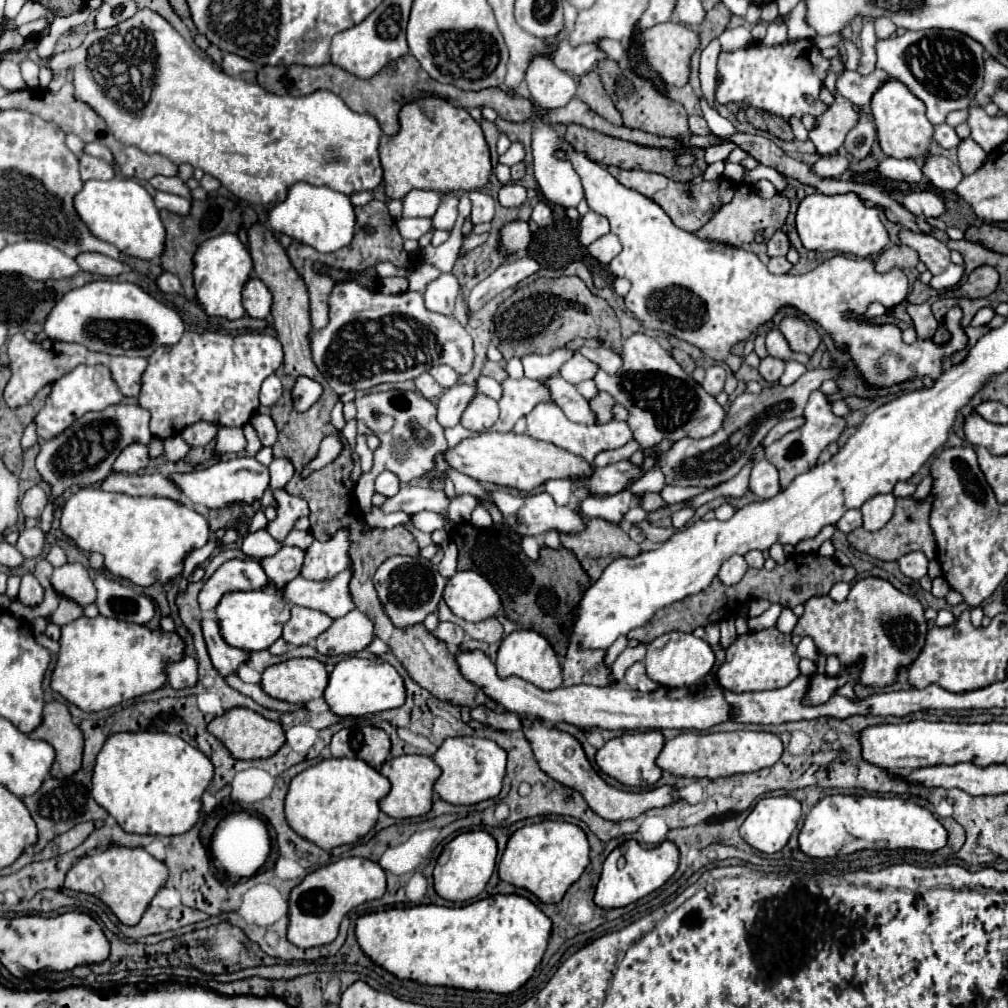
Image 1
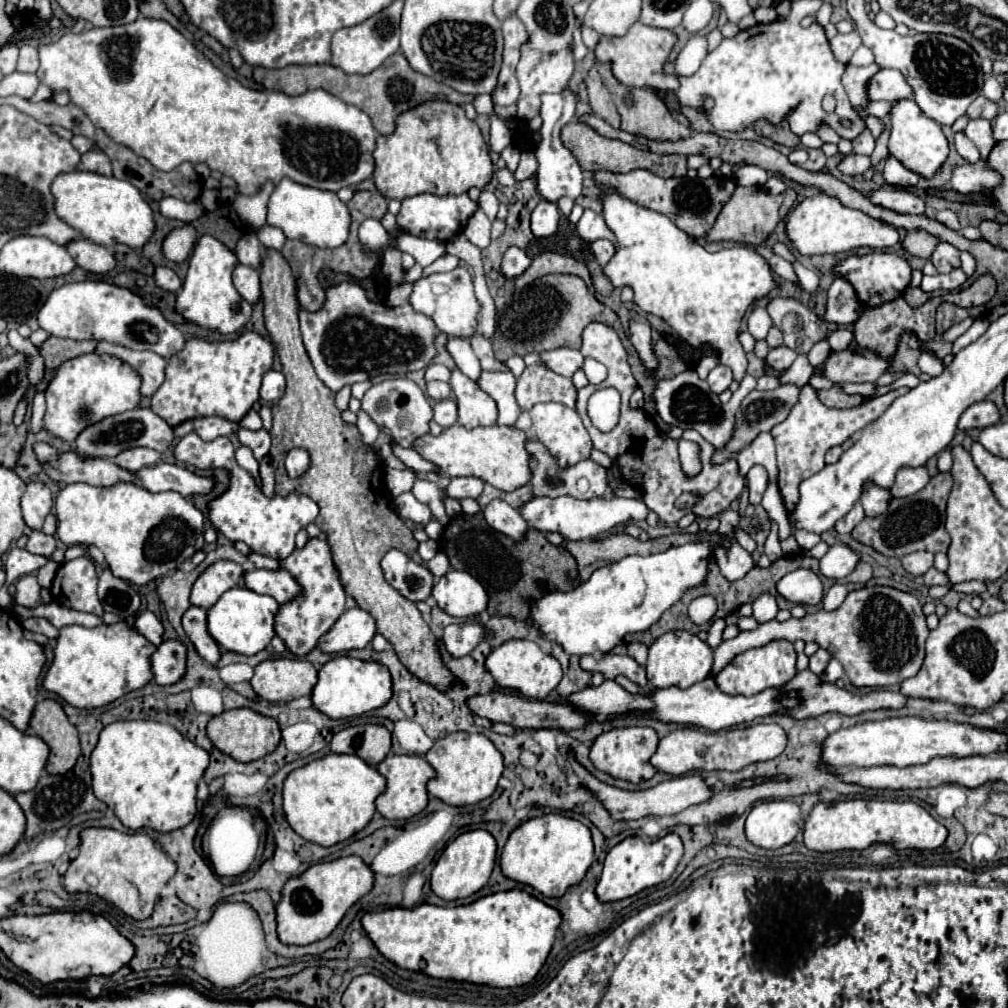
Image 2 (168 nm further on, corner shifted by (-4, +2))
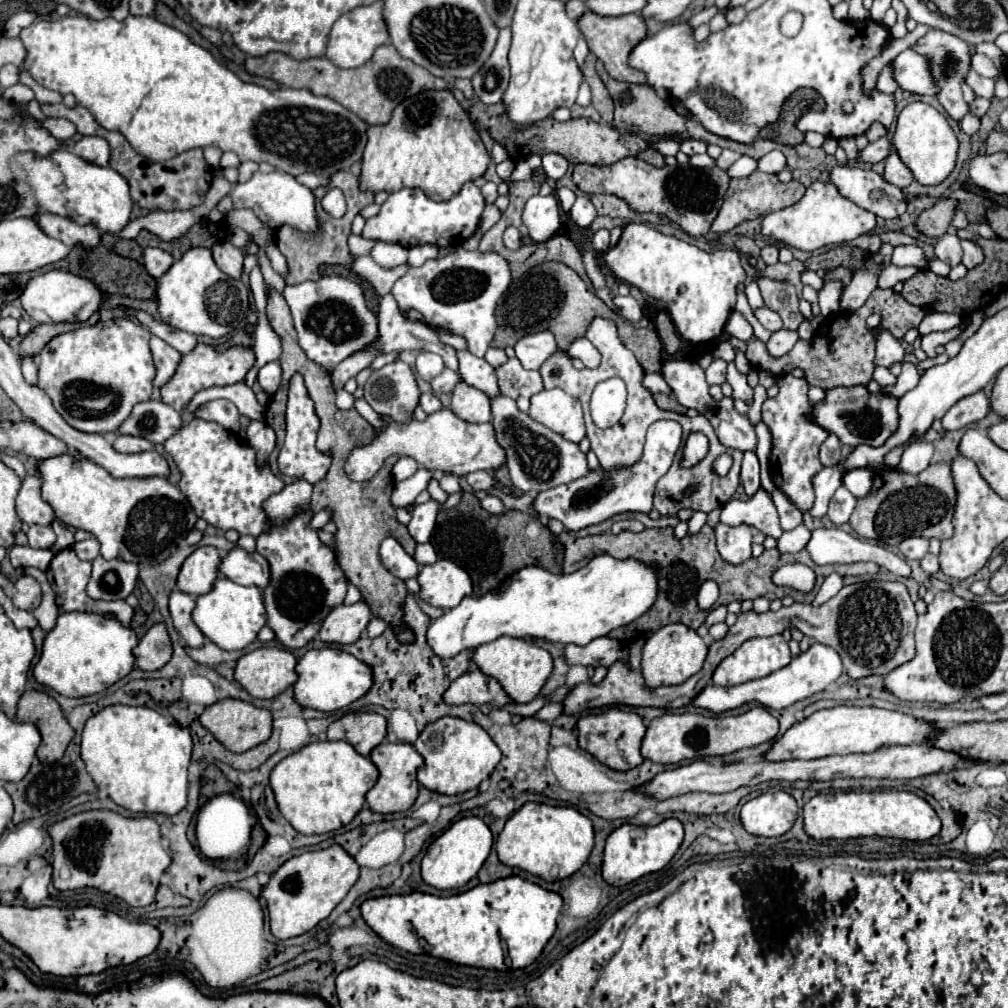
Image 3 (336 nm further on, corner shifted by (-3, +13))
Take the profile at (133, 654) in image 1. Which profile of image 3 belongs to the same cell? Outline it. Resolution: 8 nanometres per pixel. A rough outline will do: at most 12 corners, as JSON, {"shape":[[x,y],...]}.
{"shape":[[62,613],[34,679],[64,697],[134,669],[138,637],[116,619]]}

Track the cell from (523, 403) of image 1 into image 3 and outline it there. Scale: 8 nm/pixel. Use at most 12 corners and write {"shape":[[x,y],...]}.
{"shape":[[456,351],[458,373],[488,397],[500,395],[492,365]]}

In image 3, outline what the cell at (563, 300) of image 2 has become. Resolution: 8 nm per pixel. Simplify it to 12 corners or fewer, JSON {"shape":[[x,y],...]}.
{"shape":[[542,263],[498,301],[492,347],[544,329],[560,351],[592,317],[616,323],[646,373],[660,373],[662,341],[614,313],[564,263]]}

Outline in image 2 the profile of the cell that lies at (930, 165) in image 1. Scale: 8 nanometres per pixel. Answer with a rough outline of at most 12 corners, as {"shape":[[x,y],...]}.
{"shape":[[987,162],[951,170],[949,186],[971,194],[997,186],[1001,176]]}

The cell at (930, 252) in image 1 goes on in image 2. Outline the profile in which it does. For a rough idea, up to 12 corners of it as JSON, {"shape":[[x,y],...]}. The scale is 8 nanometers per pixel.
{"shape":[[939,242],[931,254],[937,272],[947,274],[961,266],[959,250]]}

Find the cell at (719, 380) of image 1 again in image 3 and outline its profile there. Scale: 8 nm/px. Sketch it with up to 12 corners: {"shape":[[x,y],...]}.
{"shape":[[714,359],[706,369],[708,385],[726,381],[726,361]]}

